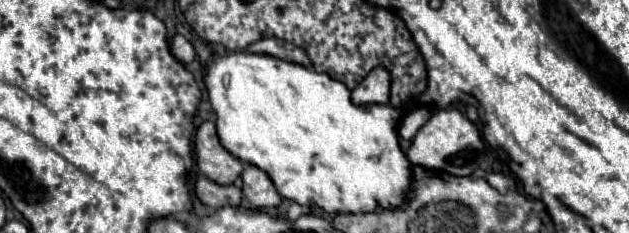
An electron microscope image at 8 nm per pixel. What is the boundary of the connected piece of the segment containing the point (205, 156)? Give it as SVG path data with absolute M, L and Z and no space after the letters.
M203 122L199 126L195 136L195 150L201 174L217 184L233 184L243 170L241 160L223 148L215 122Z

